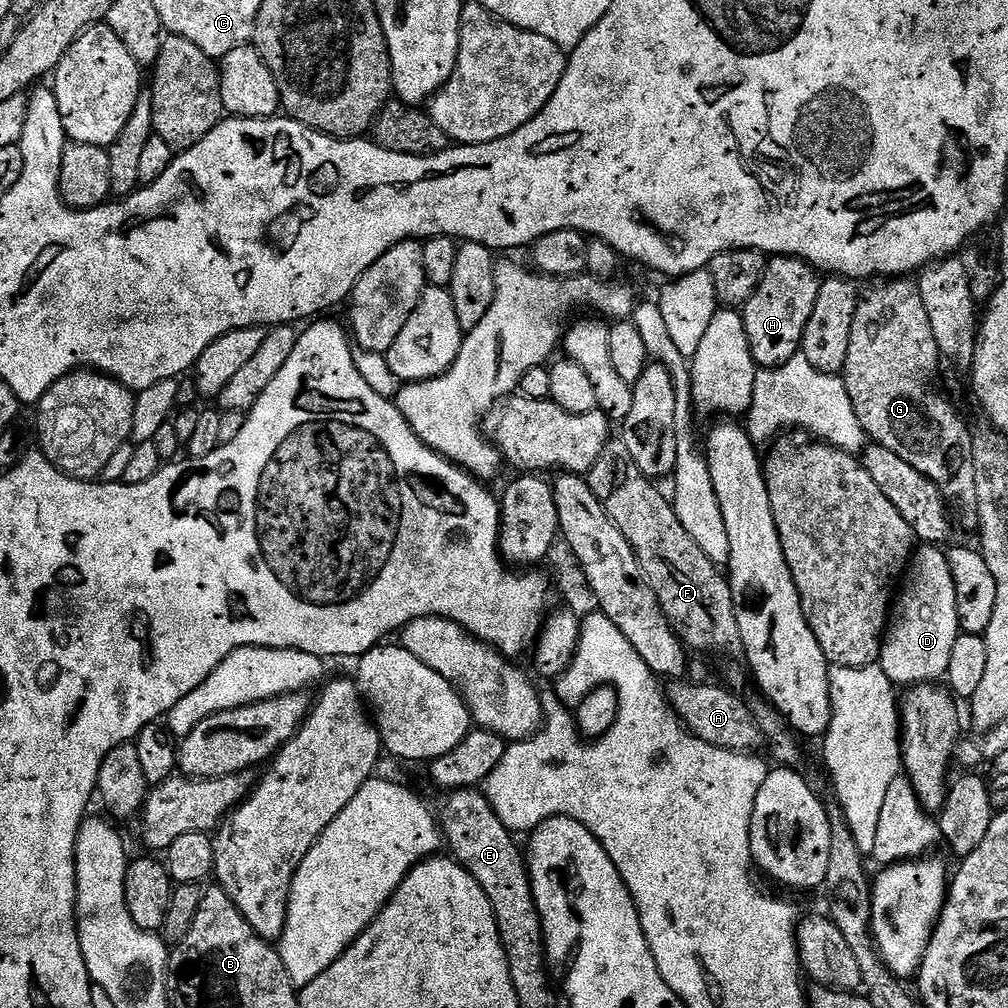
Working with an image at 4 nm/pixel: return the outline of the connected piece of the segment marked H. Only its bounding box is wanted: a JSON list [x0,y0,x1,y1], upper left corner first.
[742,256,820,369]

